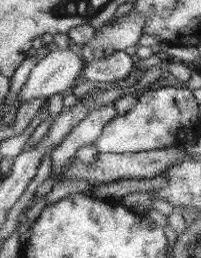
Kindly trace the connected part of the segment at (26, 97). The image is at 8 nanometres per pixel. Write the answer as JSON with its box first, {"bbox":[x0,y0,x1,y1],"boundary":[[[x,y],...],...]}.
{"bbox":[17,47,85,103],"boundary":[[[78,47],[49,52],[44,58],[38,59],[27,82],[18,92],[17,99],[24,103],[42,97],[49,98],[55,93],[70,92],[85,63]]]}

